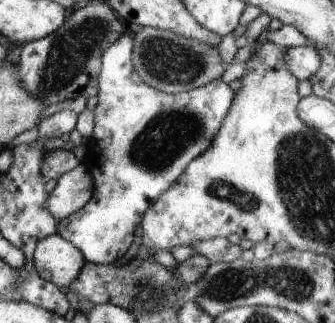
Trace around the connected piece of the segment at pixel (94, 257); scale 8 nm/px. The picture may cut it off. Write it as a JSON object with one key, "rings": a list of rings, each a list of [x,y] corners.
{"rings":[[[132,30],[105,49],[96,82],[98,105],[93,111],[96,126],[94,135],[85,145],[87,151],[82,162],[93,180],[92,198],[79,211],[57,221],[57,234],[76,247],[86,262],[106,266],[124,257],[134,241],[136,227],[148,209],[177,183],[194,159],[212,146],[235,103],[236,92],[223,80],[176,94],[166,94],[149,87],[133,65]]]}

